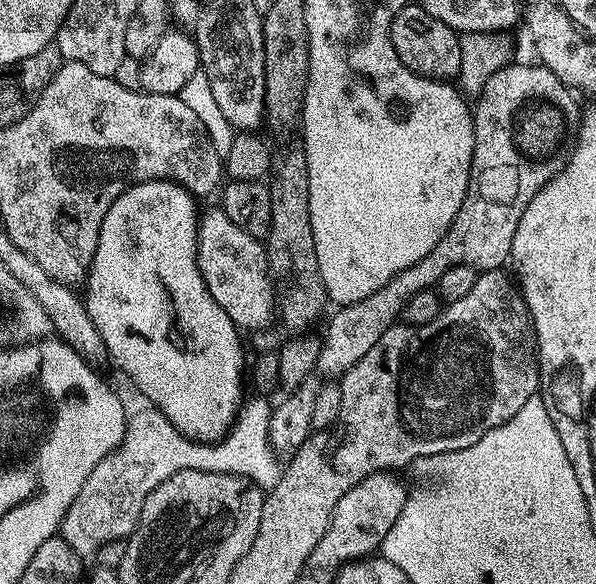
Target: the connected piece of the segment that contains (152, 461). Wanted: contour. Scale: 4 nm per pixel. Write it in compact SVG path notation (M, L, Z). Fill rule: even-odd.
M255 395L241 406L232 429L216 443L195 442L177 429L157 408L146 407L126 420L124 439L112 454L101 458L64 515L59 532L77 555L94 556L110 541L126 540L137 527L143 502L163 481L183 469L243 476L263 491L278 484L283 467L270 444L272 402Z

